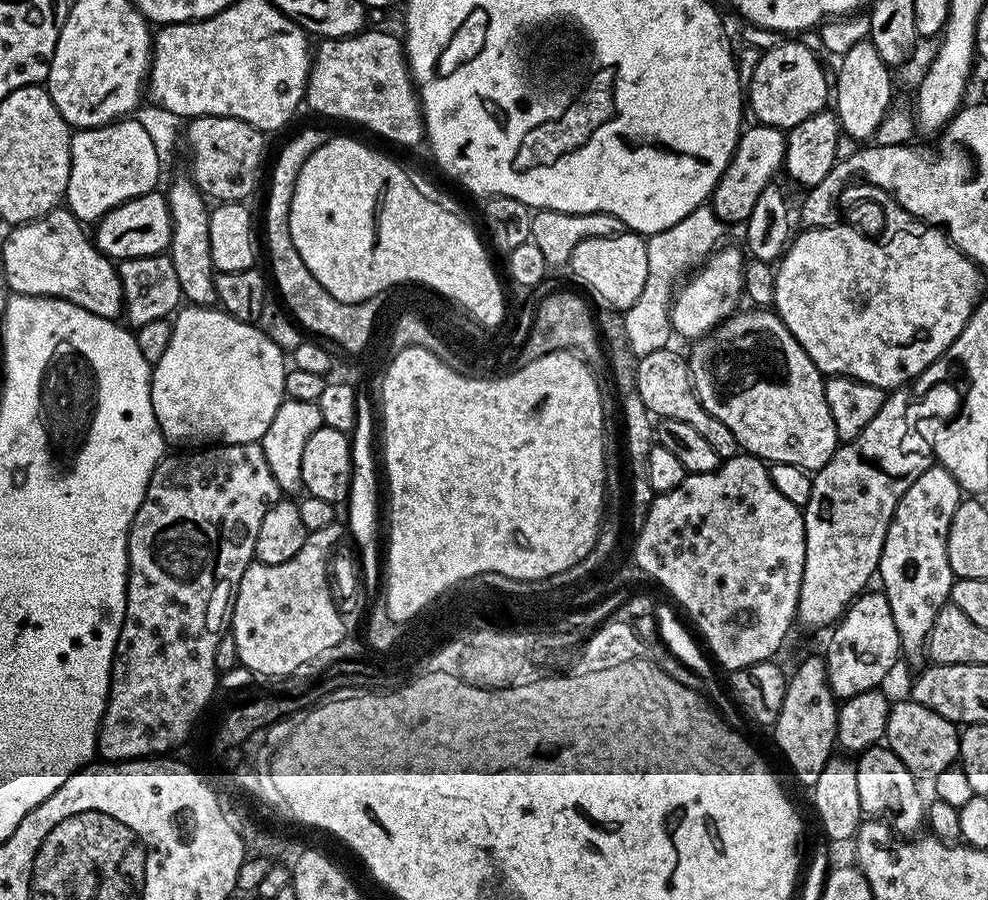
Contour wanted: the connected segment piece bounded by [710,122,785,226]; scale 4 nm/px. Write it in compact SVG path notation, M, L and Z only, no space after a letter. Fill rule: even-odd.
M753 123L753 128L745 127L740 134L740 141L736 143L736 152L732 155L732 160L726 166L720 181L717 182L716 188L712 191L710 197L710 207L718 218L723 220L725 225L732 224L743 225L745 220L750 218L750 212L758 199L758 194L766 189L768 184L777 179L776 171L779 173L784 167L784 138L785 133L778 128L772 128L769 124Z

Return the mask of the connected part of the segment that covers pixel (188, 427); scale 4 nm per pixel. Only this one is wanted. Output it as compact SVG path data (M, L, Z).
M216 306L181 307L172 320L170 347L152 369L150 398L154 418L169 445L255 444L266 434L266 426L270 426L274 414L278 414L278 406L286 399L285 371L286 353L274 346L256 324L238 322Z

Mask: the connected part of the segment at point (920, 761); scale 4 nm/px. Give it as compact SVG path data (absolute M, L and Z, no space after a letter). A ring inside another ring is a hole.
M904 698L901 704L891 705L886 744L891 748L892 753L910 769L913 776L928 782L938 774L942 774L942 770L946 770L951 764L957 763L960 755L960 732L957 725L951 724L934 710L915 704L910 698Z

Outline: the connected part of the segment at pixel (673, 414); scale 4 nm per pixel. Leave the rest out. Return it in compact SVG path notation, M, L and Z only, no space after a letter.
M667 347L637 359L636 392L653 417L686 422L686 426L691 426L696 433L702 434L702 438L706 438L706 442L713 448L714 454L720 456L721 461L734 458L741 451L740 443L734 438L734 434L730 434L729 428L722 426L722 422L718 422L718 418L714 418L714 414L710 414L706 406L702 406L692 385L687 359L672 351L671 347Z

